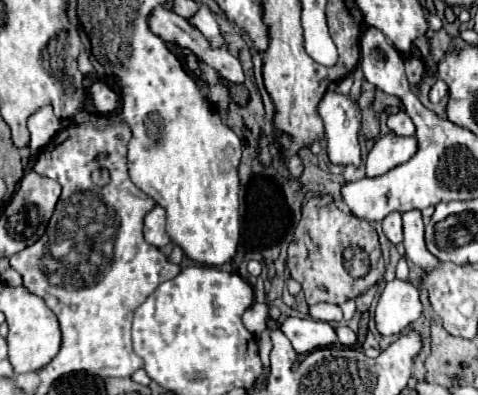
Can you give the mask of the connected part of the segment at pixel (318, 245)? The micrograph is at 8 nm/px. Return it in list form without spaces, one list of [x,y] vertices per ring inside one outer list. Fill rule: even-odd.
[[[313,197],[303,205],[303,217],[295,229],[295,239],[293,245],[289,245],[289,273],[295,281],[301,283],[305,299],[309,305],[317,305],[317,303],[335,303],[335,305],[343,305],[347,299],[353,299],[357,295],[361,295],[367,287],[371,287],[373,283],[383,279],[385,273],[385,265],[381,261],[381,249],[379,249],[379,241],[377,241],[377,231],[369,221],[357,219],[351,213],[343,213],[335,203],[333,197]],[[349,247],[361,247],[367,255],[369,255],[369,273],[365,277],[351,277],[343,265],[343,251]]]

